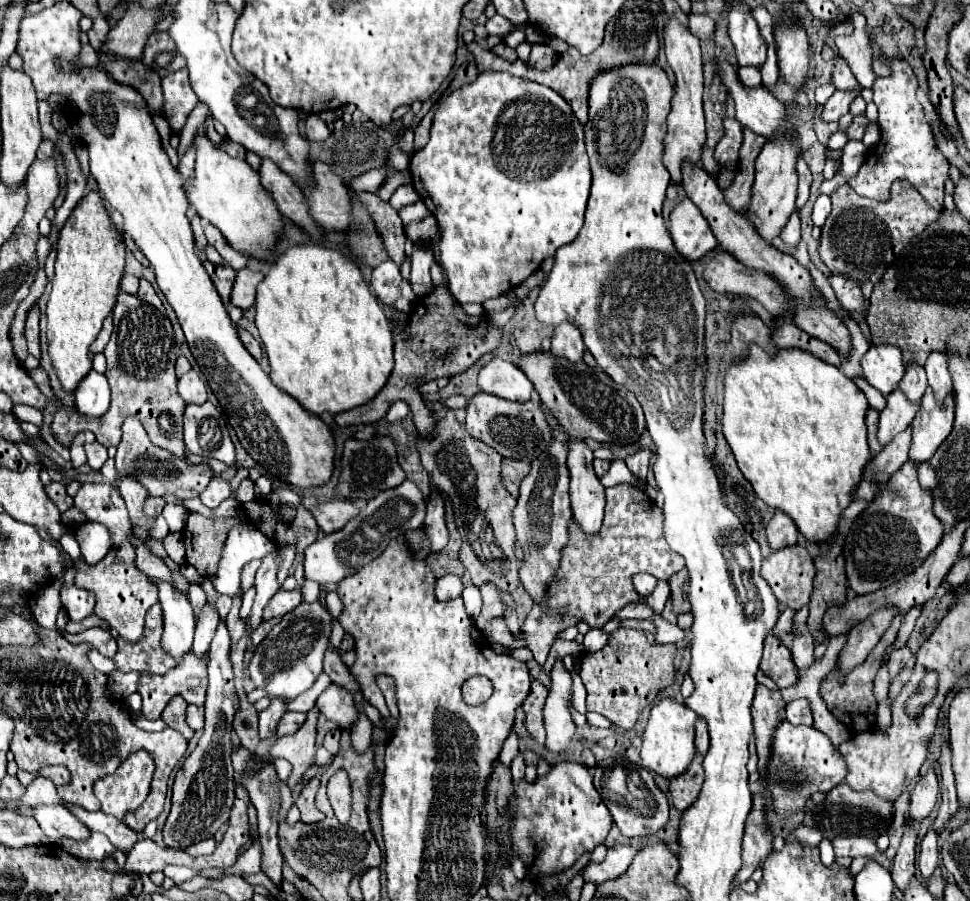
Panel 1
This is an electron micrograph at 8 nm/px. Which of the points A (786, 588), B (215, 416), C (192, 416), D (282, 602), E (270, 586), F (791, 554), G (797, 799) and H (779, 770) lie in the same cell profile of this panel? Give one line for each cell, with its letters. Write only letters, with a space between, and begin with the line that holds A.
A F
B C
D
E
G H

